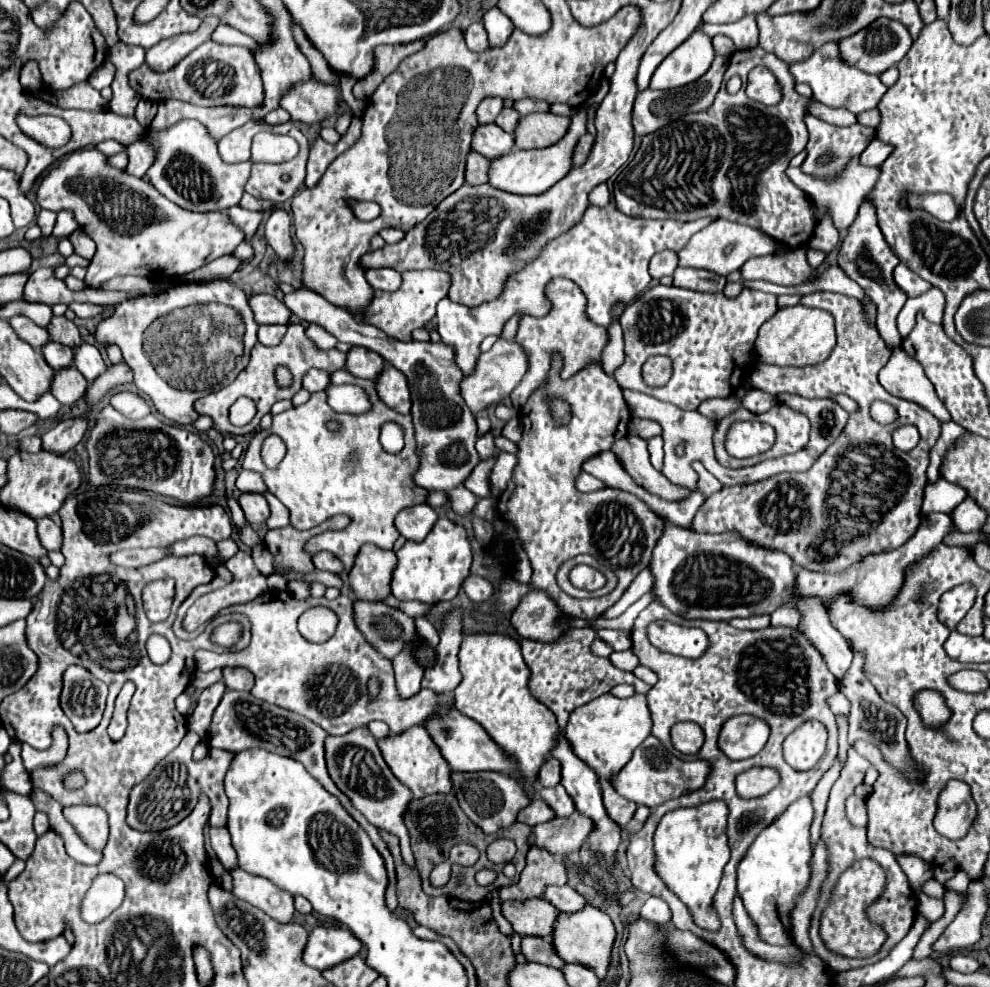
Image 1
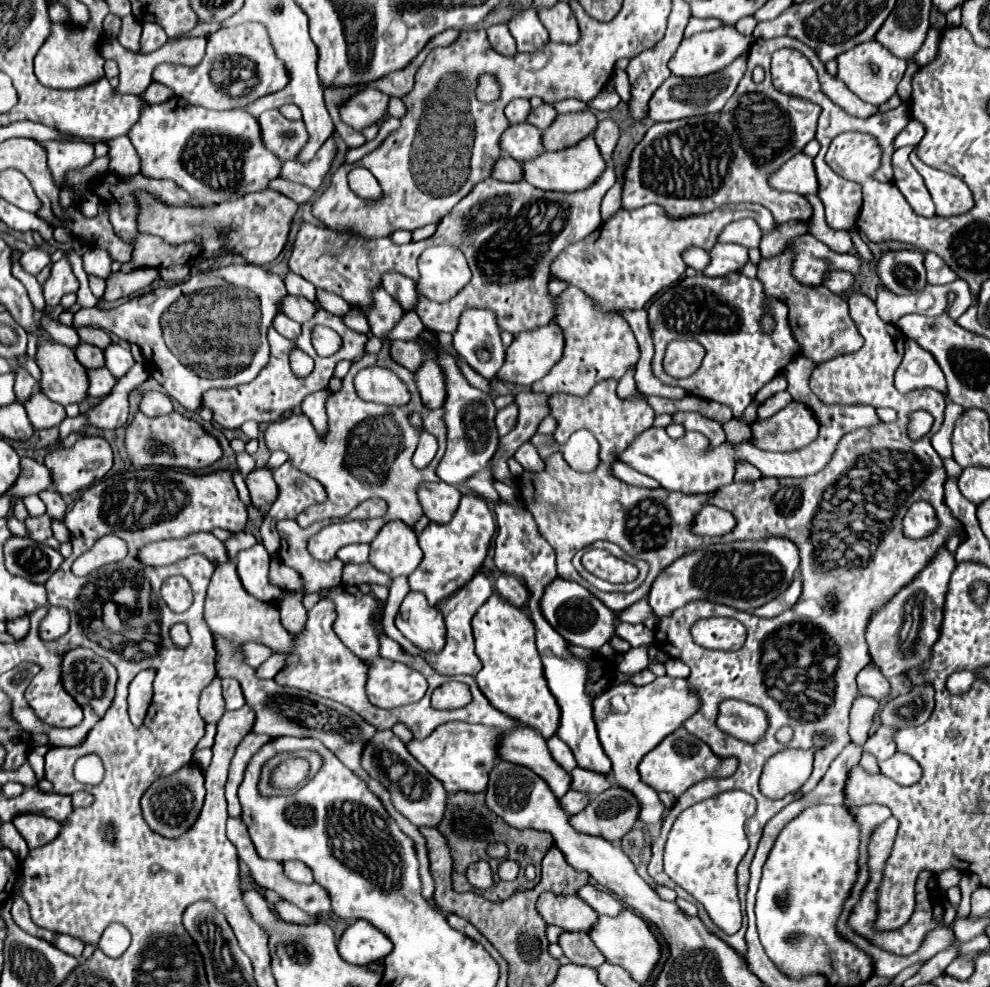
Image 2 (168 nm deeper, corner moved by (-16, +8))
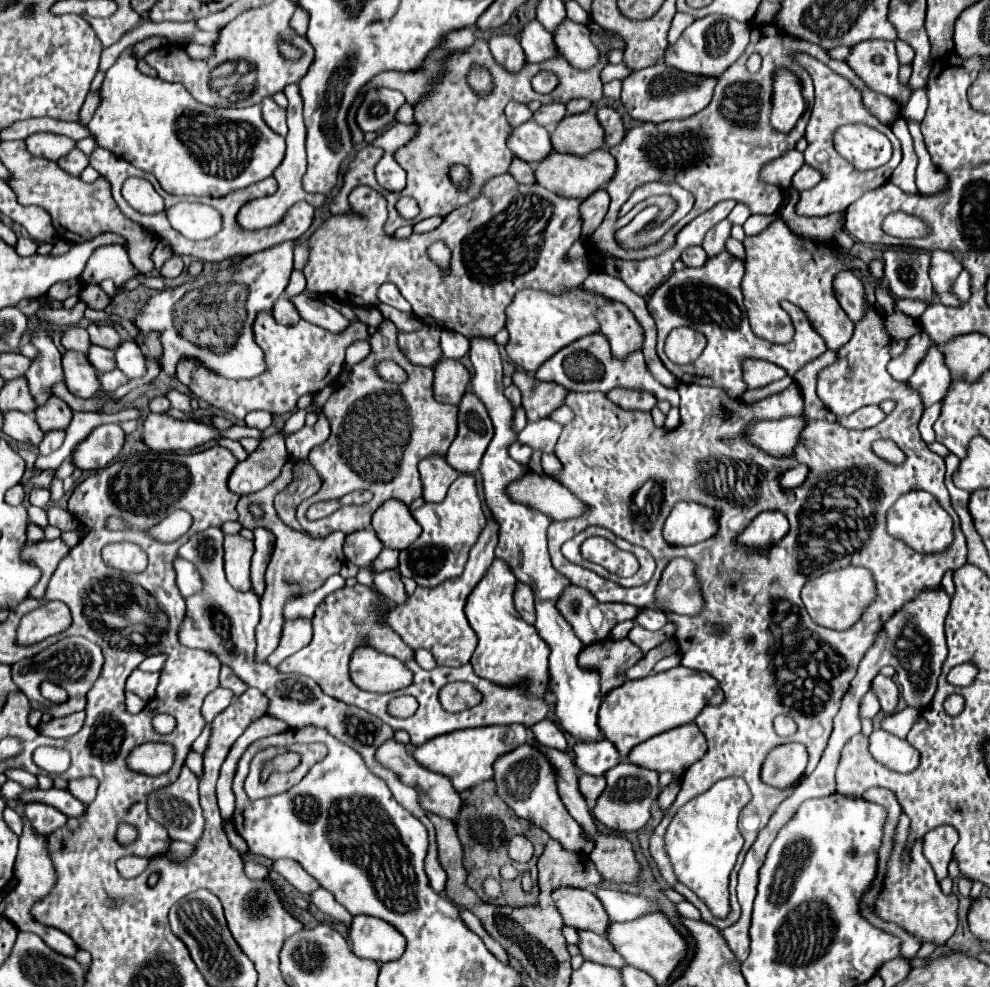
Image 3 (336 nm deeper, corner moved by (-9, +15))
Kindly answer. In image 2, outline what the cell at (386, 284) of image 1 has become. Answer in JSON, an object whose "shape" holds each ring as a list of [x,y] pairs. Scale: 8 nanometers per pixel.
{"shape":[[[388,273],[382,279],[382,287],[400,301],[402,309],[408,309],[416,303],[416,283],[412,279],[408,279],[406,275],[400,273]]]}

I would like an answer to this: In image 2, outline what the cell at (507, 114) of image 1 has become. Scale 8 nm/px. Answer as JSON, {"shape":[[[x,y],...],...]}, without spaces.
{"shape":[[[544,103],[544,105],[536,107],[536,109],[532,109],[526,121],[528,121],[530,125],[534,125],[534,127],[538,127],[538,129],[542,129],[542,131],[544,131],[544,129],[554,121],[554,117],[556,117],[556,115],[558,115],[558,113],[556,113],[556,111],[552,111],[552,107]]]}

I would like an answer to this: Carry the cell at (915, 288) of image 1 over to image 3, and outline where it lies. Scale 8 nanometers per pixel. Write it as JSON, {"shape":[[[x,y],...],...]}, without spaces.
{"shape":[[[935,250],[931,252],[931,268],[929,268],[929,276],[933,282],[933,290],[939,296],[939,302],[945,306],[963,306],[961,300],[957,300],[957,296],[953,296],[951,286],[953,280],[961,274],[963,264],[947,250]]]}

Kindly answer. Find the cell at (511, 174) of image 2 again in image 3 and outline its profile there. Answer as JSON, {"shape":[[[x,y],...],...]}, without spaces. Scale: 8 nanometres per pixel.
{"shape":[[[515,158],[515,160],[513,160],[513,164],[511,164],[511,168],[509,168],[509,174],[511,174],[517,182],[521,182],[521,184],[535,184],[535,182],[537,182],[535,176],[533,176],[533,166],[527,164],[527,162],[521,160],[521,158]]]}

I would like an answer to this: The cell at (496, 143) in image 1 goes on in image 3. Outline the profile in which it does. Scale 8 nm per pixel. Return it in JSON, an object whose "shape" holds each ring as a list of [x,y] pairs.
{"shape":[[[533,120],[513,128],[507,144],[517,158],[529,164],[539,164],[541,160],[545,160],[545,156],[549,156],[549,152],[553,152],[549,130]]]}

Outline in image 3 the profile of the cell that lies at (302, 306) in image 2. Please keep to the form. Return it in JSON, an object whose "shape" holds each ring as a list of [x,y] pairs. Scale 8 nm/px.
{"shape":[[[309,294],[295,296],[293,304],[297,306],[303,320],[307,320],[315,326],[321,326],[329,332],[343,332],[349,326],[349,320],[339,310],[335,310],[333,306],[325,304],[319,298],[313,298]]]}

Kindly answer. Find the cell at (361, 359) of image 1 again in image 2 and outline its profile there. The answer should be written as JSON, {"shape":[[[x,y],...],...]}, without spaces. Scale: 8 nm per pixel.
{"shape":[[[392,341],[390,355],[408,371],[416,371],[424,359],[424,353],[416,341]]]}

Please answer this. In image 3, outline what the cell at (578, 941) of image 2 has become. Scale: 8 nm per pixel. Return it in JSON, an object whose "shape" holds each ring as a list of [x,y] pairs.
{"shape":[[[581,930],[581,944],[579,950],[585,960],[597,962],[601,966],[611,966],[611,968],[625,968],[627,964],[621,960],[621,954],[605,940],[605,936],[599,936],[595,932],[585,932]]]}

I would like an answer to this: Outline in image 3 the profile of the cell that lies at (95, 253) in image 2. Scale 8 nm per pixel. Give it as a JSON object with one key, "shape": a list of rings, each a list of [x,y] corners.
{"shape":[[[111,244],[101,246],[93,252],[85,270],[79,276],[79,282],[81,286],[89,286],[89,284],[101,284],[103,280],[113,280],[117,288],[123,288],[125,282],[137,278],[139,274],[141,272],[133,268],[127,250],[119,244]]]}

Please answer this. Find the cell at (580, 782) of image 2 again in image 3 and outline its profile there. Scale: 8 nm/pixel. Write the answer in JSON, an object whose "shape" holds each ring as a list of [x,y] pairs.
{"shape":[[[601,738],[597,742],[579,742],[575,744],[573,750],[575,750],[575,764],[585,774],[601,776],[621,762],[621,754],[607,738]]]}

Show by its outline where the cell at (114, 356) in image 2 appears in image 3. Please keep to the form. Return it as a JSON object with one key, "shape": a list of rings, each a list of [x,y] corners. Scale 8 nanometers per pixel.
{"shape":[[[127,340],[117,348],[115,360],[117,360],[117,368],[129,378],[143,378],[147,372],[147,358],[141,346],[133,340]]]}

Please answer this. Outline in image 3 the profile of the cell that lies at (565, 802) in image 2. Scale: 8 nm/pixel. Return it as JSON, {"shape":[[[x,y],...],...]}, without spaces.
{"shape":[[[583,774],[579,778],[579,790],[587,800],[597,800],[597,796],[601,796],[601,792],[605,790],[605,776]]]}

